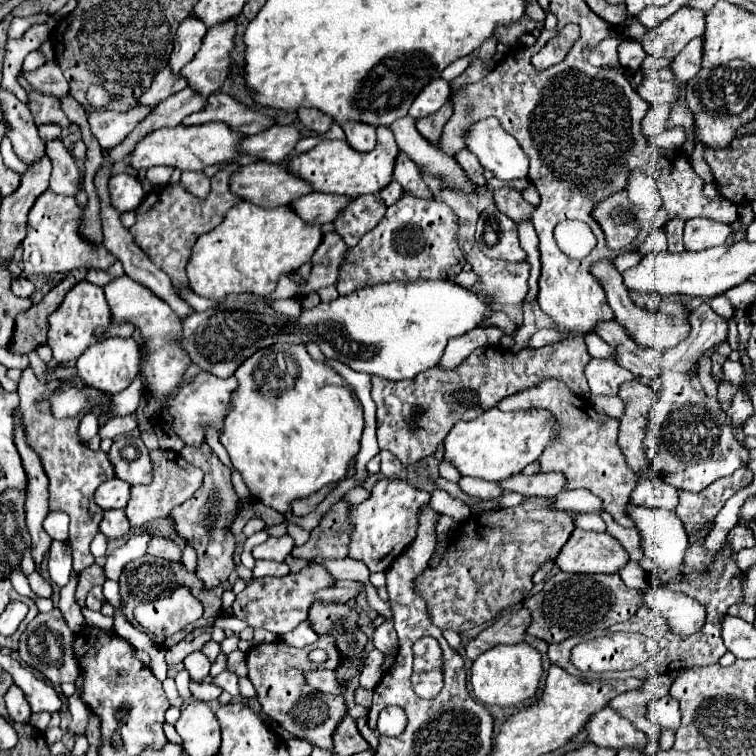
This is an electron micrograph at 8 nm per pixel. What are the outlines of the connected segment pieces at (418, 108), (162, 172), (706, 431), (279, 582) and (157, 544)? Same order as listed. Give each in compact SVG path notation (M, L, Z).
M436 78L432 84L424 86L424 90L414 98L410 106L412 118L422 118L434 114L450 96L450 84L444 78Z
M154 166L154 168L150 168L150 170L146 172L146 178L150 180L152 186L164 186L164 184L170 182L172 172L174 172L174 170L168 168L168 166Z
M700 304L692 310L690 324L692 332L688 340L662 354L660 378L664 384L664 392L648 414L644 452L650 468L654 472L658 470L668 484L690 492L700 492L714 480L730 476L734 470L746 466L748 450L738 440L734 440L730 424L726 424L726 412L722 410L720 402L716 398L696 392L686 376L686 372L706 348L726 340L728 324L709 304Z
M318 562L308 564L300 572L290 572L282 578L254 578L240 594L236 594L236 600L232 604L236 618L244 620L252 628L264 628L278 636L286 634L288 630L294 630L306 616L308 608L312 604L312 594L320 588L334 586L338 580Z
M153 538L148 545L147 553L152 556L160 556L164 560L180 562L180 546L170 538Z

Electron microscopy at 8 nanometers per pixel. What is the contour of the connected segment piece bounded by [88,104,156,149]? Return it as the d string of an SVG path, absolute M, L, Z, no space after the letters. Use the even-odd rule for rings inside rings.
M134 106L128 112L110 112L110 110L94 110L88 114L88 122L92 134L96 136L103 149L112 148L122 142L122 134L130 132L130 120L134 118L134 126L138 126L156 106Z

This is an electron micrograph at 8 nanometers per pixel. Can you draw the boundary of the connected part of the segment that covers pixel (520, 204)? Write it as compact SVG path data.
M502 186L500 190L494 190L494 204L496 204L496 208L502 214L510 216L514 222L520 222L524 218L530 218L530 212L534 210L534 206L530 206L522 198L520 190L508 188L508 186Z

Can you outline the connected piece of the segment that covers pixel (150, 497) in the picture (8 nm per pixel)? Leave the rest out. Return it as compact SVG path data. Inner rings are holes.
M152 450L150 458L154 462L154 480L148 486L132 486L132 496L126 506L126 516L130 520L130 526L144 526L156 518L164 518L172 512L172 508L186 502L202 482L202 470L188 464L184 458L180 458L178 452L172 450Z

